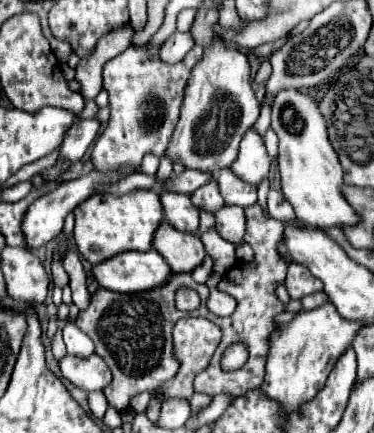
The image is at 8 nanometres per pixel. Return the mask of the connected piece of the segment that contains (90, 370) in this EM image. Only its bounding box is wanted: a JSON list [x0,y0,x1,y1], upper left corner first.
[60,355,112,393]

